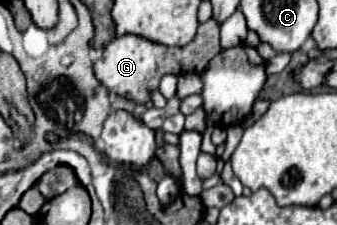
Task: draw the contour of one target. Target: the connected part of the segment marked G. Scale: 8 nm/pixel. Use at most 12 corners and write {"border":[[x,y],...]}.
{"border":[[218,21],[186,47],[130,33],[104,47],[94,73],[108,91],[148,101],[162,75],[202,71],[222,49]]}

